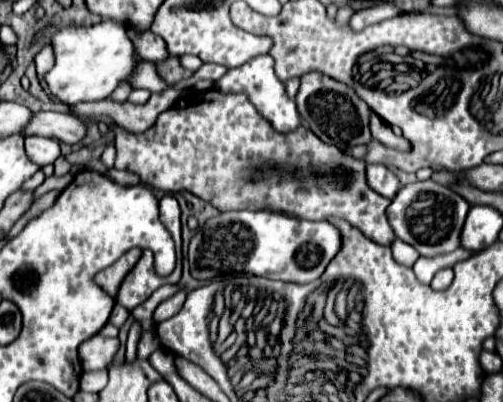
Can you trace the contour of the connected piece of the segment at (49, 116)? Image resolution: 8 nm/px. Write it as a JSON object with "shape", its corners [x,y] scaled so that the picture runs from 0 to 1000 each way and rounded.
{"shape":[[[83,276],[64,291],[52,316],[52,336],[83,336],[127,351],[135,361],[151,361],[171,341],[171,311],[147,286]]]}

